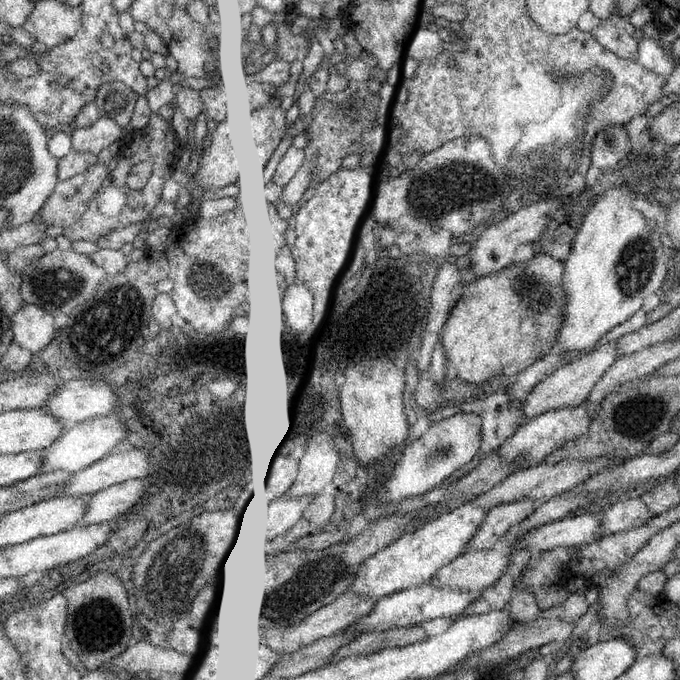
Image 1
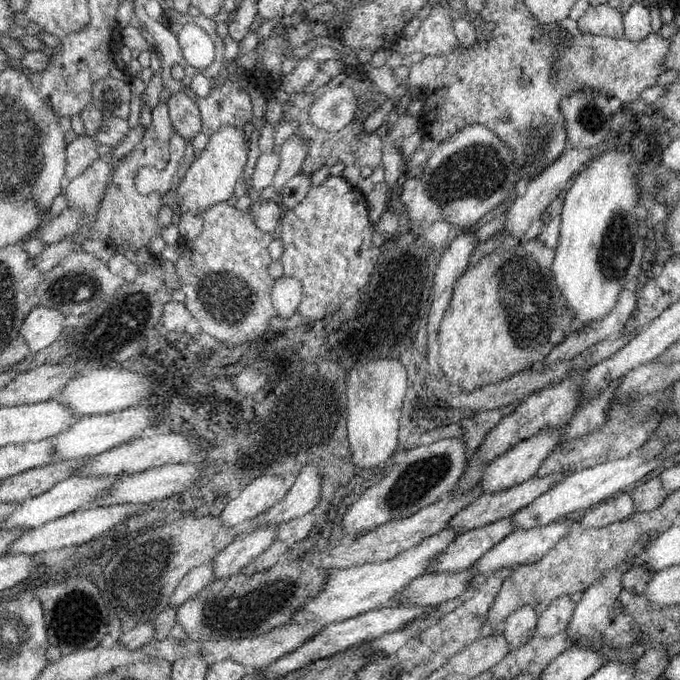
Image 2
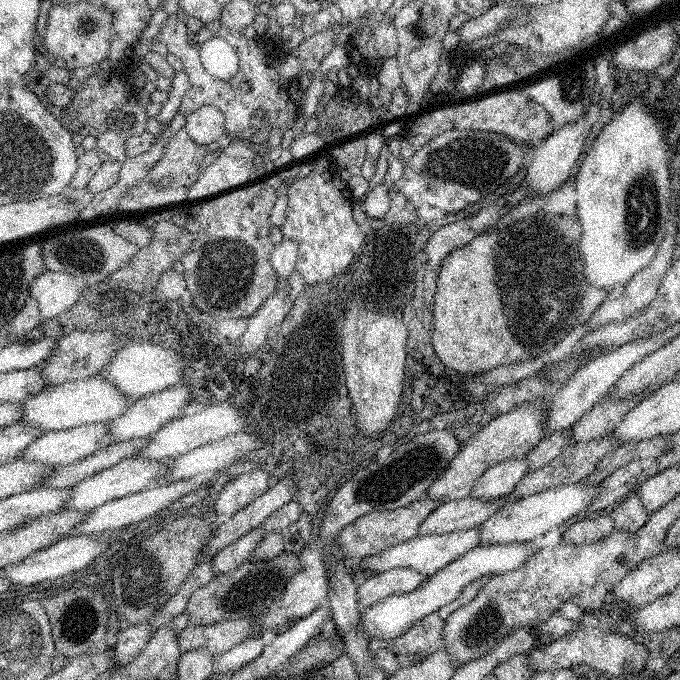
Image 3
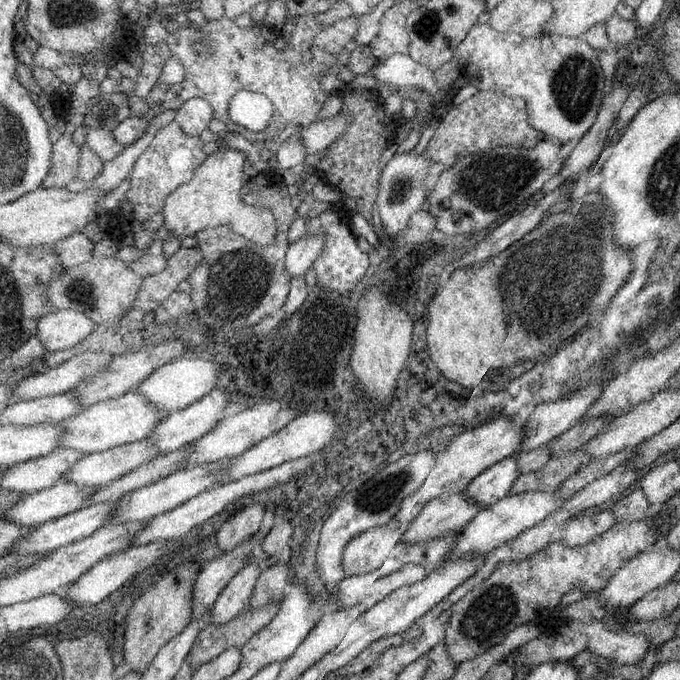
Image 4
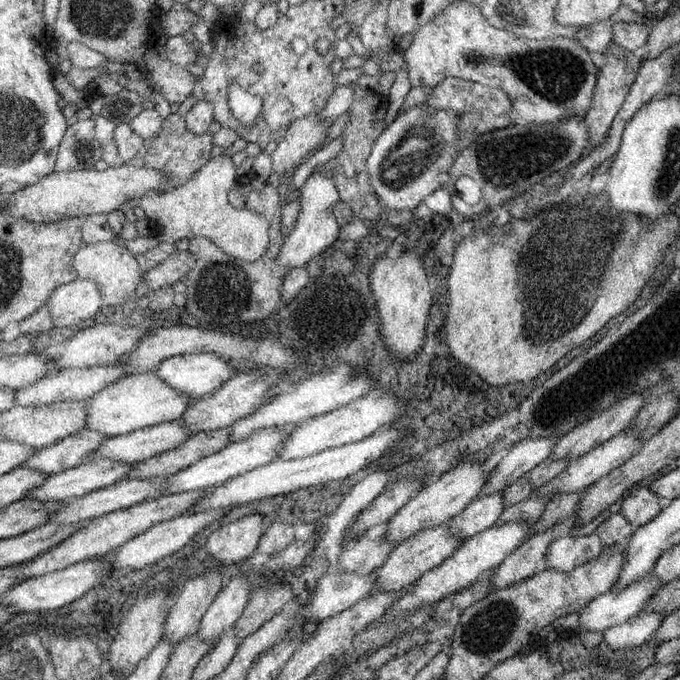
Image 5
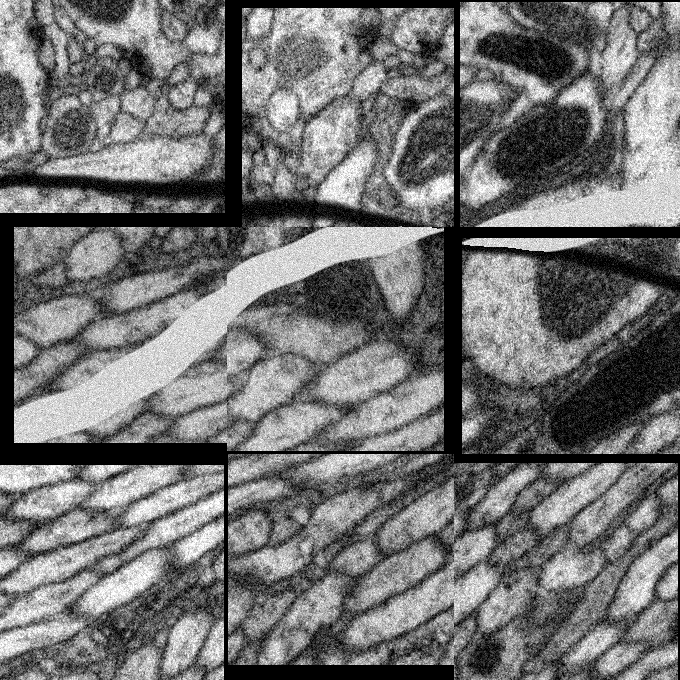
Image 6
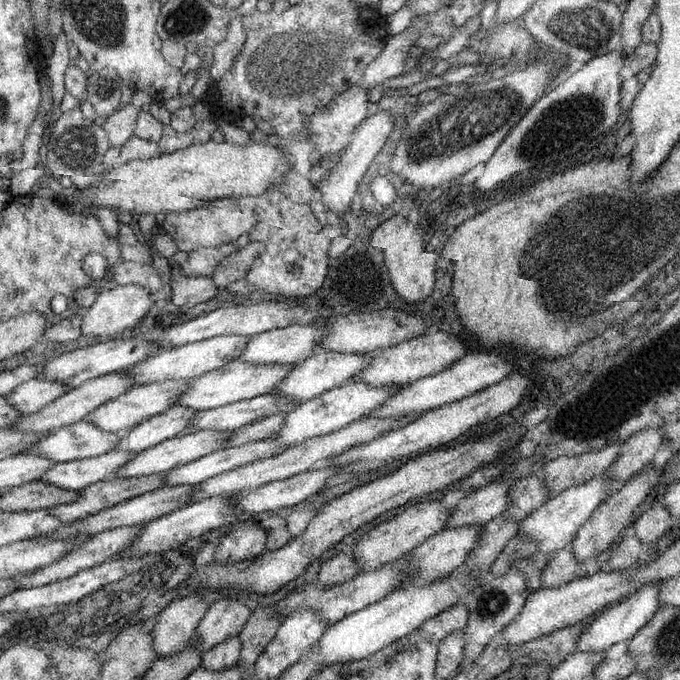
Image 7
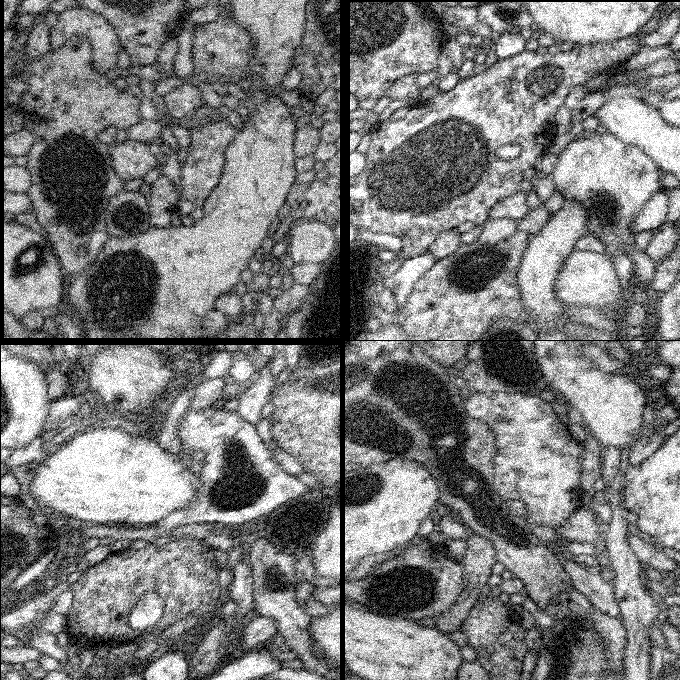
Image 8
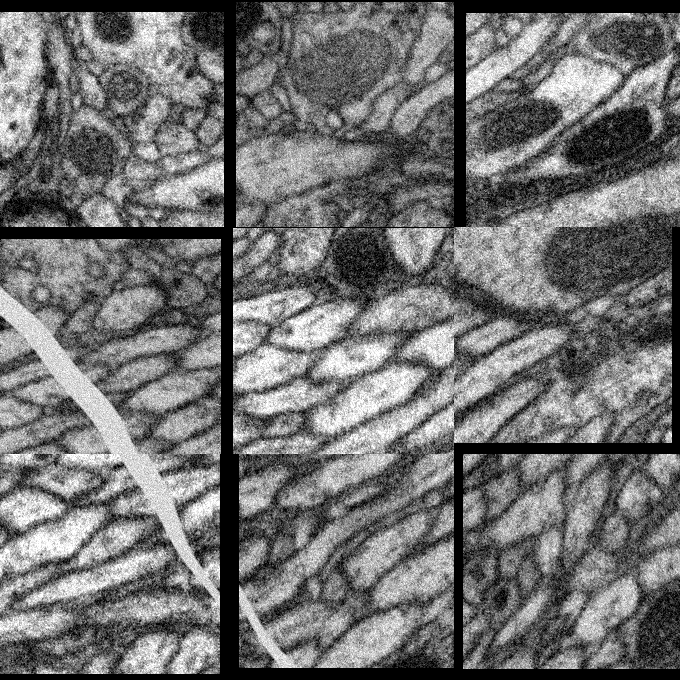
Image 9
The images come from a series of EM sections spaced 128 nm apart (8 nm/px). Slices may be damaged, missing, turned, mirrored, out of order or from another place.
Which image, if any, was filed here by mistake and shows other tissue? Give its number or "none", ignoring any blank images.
8

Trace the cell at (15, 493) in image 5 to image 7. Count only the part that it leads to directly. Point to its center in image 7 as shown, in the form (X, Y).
(73, 476)

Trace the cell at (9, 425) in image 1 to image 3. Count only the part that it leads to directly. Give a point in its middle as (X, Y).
(94, 401)

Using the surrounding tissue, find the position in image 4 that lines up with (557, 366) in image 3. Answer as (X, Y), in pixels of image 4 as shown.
(564, 357)

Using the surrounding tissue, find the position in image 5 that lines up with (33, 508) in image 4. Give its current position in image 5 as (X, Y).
(23, 493)

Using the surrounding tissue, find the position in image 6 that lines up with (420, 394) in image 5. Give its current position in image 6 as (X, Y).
(413, 398)

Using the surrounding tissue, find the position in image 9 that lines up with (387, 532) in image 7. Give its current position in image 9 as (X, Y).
(399, 530)

